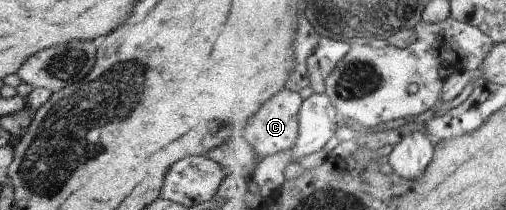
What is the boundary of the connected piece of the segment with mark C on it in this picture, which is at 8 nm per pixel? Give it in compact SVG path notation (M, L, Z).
M285 88L278 95L274 95L272 101L264 103L264 107L256 113L256 116L252 117L252 123L248 124L248 127L242 133L256 151L260 161L264 157L278 155L278 153L291 149L296 145L298 135L300 135L299 113L303 101L304 99L302 99L300 93Z

